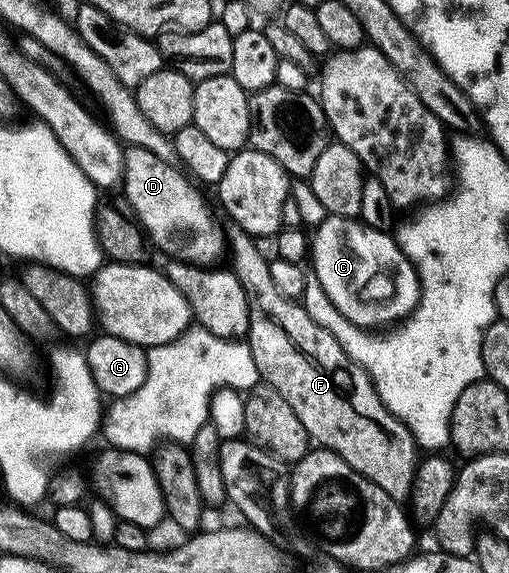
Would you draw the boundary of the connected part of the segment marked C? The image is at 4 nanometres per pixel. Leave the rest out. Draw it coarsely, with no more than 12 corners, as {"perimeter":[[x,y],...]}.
{"perimeter":[[325,217],[314,278],[352,323],[411,315],[420,280],[389,232]]}

